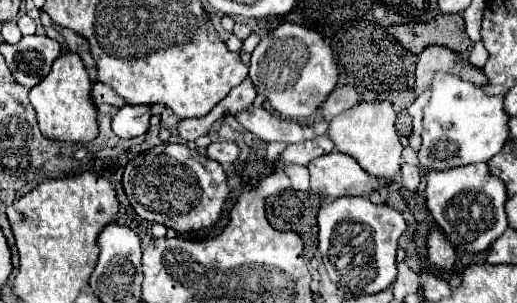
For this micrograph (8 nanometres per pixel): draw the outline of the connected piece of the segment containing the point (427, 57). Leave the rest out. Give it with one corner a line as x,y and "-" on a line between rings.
427,47
421,55
419,55
419,63
417,63
417,81
415,81
415,93
423,93
433,75
439,71
447,71
453,75
459,75
467,81
471,81
477,87
487,85
487,77
481,69
477,69
475,65
471,65
461,53
445,49
445,47

